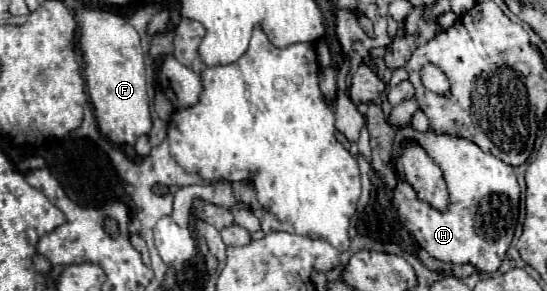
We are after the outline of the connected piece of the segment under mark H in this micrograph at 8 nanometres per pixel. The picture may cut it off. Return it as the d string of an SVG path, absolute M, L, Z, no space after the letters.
M411 126L397 132L395 142L393 142L393 158L401 154L401 150L403 150L403 146L407 142L419 142L427 150L427 154L443 170L443 176L445 176L445 182L447 182L447 188L449 188L449 208L447 208L447 212L439 212L439 210L431 208L429 204L421 202L417 198L415 190L407 182L397 184L395 196L393 196L393 206L397 208L399 220L409 230L411 238L417 240L421 248L425 248L433 258L437 258L441 262L451 262L451 264L469 262L481 272L495 272L501 266L501 260L505 258L505 252L507 252L507 248L509 248L509 244L513 240L513 232L515 232L515 224L517 224L517 216L519 216L521 188L517 184L513 168L509 164L503 164L503 160L499 160L497 156L491 156L491 154L483 152L477 144L473 144L467 138L449 136L449 134L437 136L431 130L421 134L421 132L413 130Z

